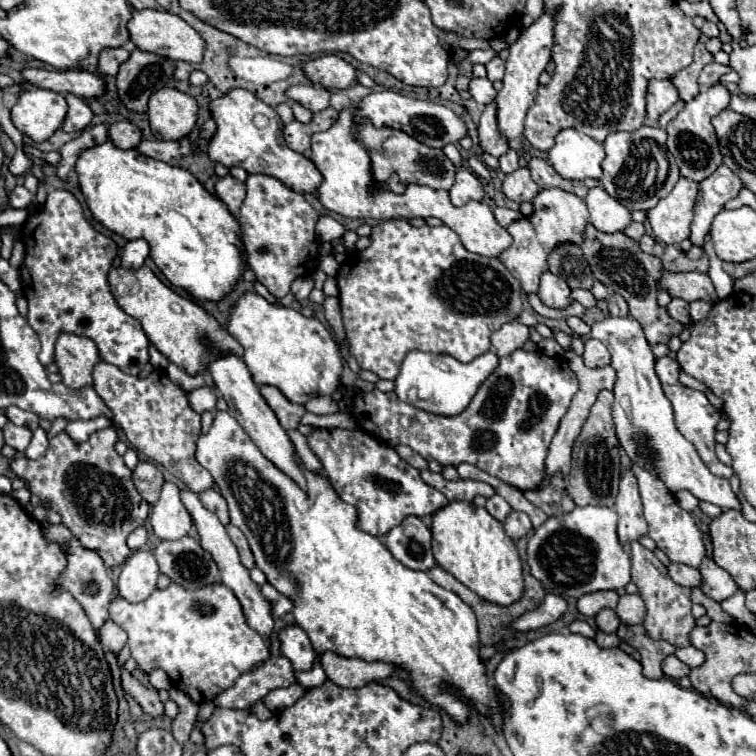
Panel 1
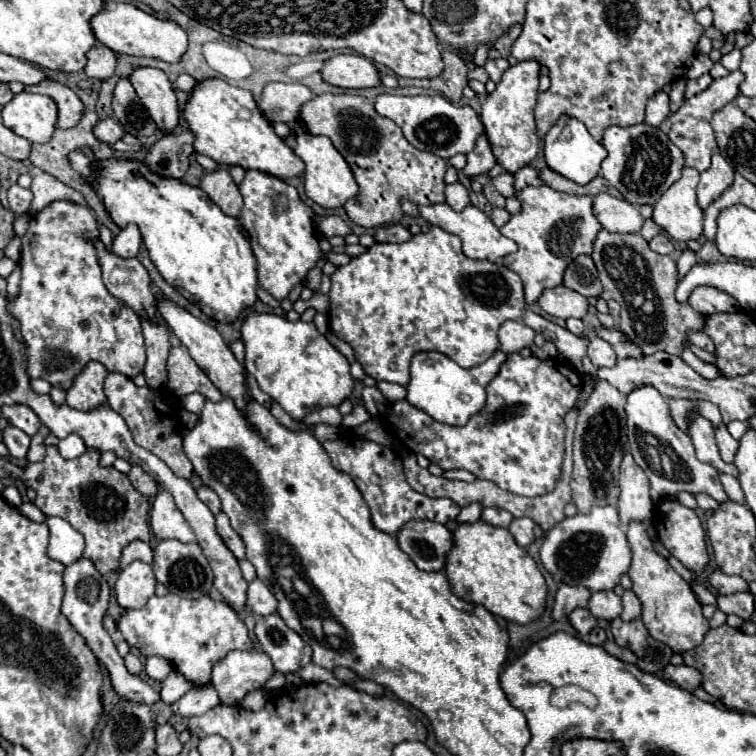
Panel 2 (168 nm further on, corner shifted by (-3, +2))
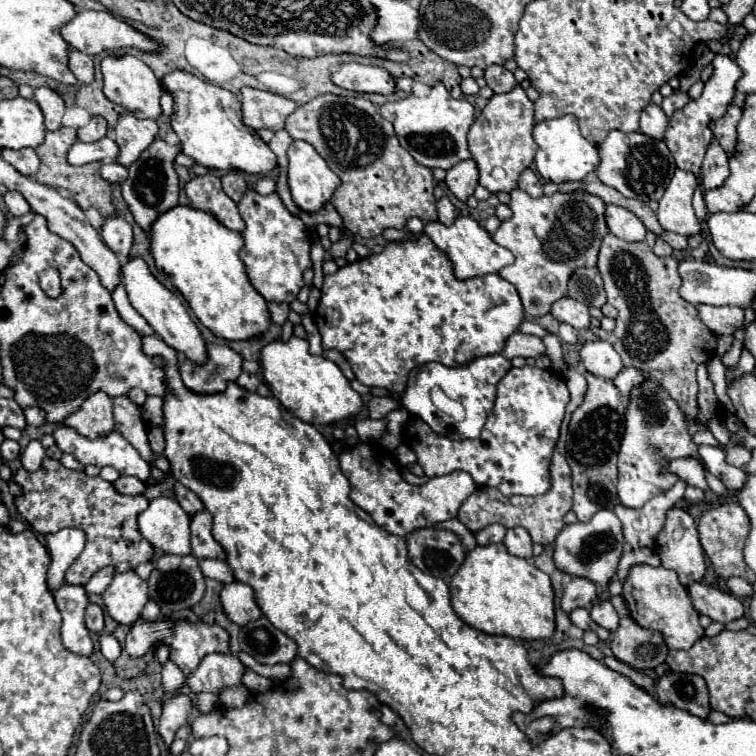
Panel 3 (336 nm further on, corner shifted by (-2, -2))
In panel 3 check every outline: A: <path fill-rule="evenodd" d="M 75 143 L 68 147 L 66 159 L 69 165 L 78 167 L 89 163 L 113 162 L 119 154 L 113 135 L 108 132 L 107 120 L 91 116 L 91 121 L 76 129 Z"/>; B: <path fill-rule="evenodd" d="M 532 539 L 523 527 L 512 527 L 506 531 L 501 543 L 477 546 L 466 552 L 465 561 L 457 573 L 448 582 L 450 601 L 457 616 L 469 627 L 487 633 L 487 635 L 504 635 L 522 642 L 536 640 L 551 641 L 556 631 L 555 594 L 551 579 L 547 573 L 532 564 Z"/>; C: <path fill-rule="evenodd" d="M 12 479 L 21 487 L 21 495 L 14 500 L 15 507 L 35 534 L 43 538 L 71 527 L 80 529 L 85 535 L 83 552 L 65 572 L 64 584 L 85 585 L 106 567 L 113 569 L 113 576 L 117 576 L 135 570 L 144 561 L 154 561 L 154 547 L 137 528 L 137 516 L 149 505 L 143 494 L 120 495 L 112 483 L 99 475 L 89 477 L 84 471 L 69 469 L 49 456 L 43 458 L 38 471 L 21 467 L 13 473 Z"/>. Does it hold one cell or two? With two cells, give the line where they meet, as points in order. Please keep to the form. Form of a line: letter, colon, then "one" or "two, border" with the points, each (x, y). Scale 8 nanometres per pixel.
A: two, border (109, 134), (91, 141), (77, 140)
B: two, border (502, 542), (509, 553), (530, 561)
C: one

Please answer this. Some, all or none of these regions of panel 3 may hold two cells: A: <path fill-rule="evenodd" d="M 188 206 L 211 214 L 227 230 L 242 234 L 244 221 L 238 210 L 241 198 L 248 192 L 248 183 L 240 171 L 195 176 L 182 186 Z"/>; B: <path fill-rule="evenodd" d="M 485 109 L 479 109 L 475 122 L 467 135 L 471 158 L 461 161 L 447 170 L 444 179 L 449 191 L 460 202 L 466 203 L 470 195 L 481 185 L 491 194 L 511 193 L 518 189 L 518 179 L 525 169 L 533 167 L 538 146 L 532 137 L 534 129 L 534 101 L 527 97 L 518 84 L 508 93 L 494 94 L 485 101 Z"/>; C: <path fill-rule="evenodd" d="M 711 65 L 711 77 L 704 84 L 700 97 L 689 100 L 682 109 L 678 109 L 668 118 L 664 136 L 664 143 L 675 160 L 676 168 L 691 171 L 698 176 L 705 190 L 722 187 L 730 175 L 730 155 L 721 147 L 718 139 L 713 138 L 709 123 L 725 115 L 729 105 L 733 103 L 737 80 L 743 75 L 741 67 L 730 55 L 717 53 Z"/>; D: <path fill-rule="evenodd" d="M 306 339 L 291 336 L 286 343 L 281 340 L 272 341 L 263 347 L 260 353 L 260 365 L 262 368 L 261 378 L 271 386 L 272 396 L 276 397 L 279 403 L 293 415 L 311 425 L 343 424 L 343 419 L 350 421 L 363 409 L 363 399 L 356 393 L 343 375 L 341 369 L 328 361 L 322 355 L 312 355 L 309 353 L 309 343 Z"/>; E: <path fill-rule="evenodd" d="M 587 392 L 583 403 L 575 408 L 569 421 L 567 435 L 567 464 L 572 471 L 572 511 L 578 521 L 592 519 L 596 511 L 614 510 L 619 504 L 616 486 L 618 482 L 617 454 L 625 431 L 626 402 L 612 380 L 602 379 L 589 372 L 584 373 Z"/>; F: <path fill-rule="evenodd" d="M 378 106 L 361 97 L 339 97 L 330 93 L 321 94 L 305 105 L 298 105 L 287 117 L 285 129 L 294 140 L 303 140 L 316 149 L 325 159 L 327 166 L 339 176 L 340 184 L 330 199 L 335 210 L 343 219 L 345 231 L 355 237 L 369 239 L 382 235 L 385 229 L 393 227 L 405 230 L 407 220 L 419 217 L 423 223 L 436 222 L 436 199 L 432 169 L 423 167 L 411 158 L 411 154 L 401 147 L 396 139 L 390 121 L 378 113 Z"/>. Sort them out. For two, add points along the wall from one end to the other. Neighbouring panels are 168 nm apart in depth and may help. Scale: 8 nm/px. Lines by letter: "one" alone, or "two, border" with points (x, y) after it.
A: two, border (219, 174), (222, 190), (237, 204)
B: two, border (471, 157), (478, 171), (478, 184)
C: two, border (713, 138), (706, 146), (699, 176)
D: one
E: one
F: one

